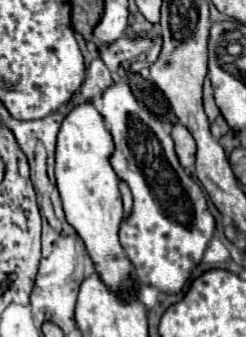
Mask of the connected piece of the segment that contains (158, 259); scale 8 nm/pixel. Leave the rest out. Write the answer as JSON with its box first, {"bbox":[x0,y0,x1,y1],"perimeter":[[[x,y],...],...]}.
{"bbox":[101,82,215,292],"perimeter":[[[113,82],[103,92],[101,114],[115,142],[113,170],[133,192],[133,210],[119,228],[121,246],[135,268],[139,284],[155,286],[161,292],[179,292],[215,232],[215,220],[207,210],[205,194],[181,168],[173,140],[163,124],[135,100],[127,84]]]}

